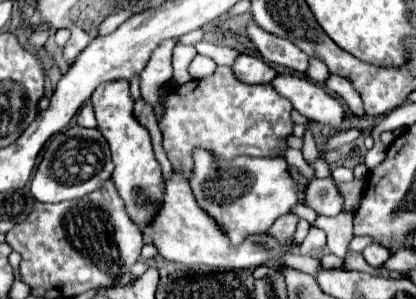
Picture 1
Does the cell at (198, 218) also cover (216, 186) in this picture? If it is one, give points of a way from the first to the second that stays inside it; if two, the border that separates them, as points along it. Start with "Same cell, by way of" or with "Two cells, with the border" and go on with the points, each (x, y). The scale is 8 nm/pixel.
Two cells, with the border (189, 180), (190, 187), (200, 207), (203, 207), (204, 211), (207, 211), (223, 227), (231, 241)

